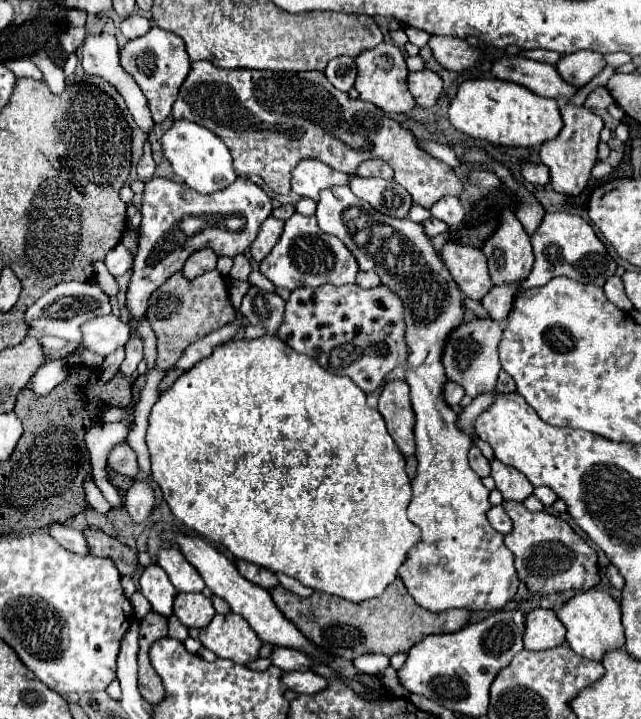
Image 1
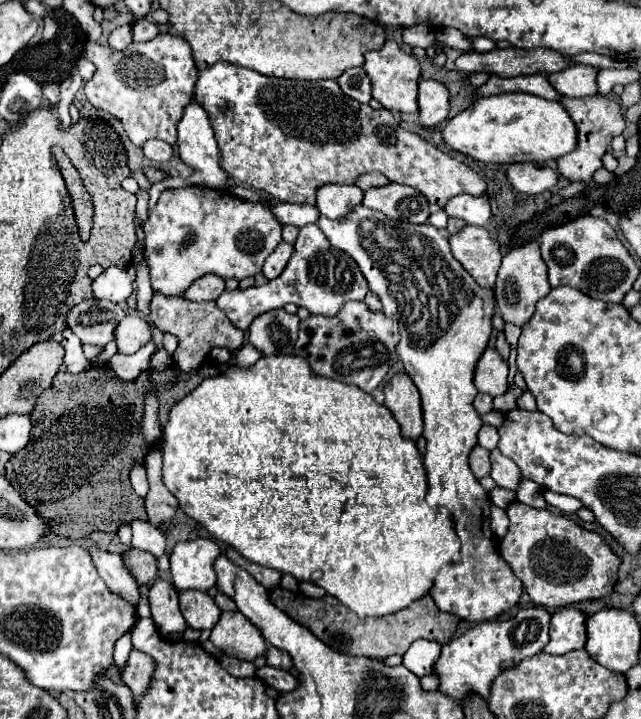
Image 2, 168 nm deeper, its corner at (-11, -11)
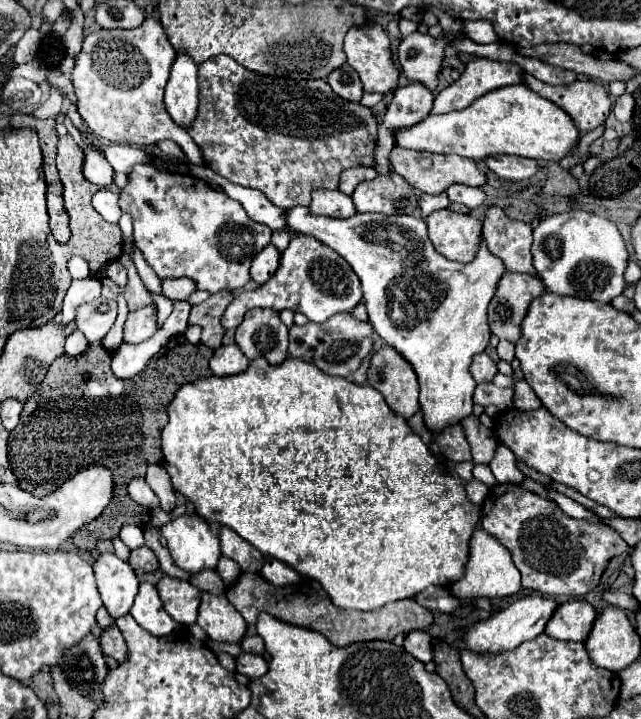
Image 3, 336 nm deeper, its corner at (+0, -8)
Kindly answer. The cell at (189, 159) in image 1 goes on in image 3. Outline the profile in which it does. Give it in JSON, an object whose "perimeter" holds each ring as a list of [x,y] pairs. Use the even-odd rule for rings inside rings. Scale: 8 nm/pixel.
{"perimeter":[[[177,52],[165,86],[165,106],[171,118],[187,128],[197,114],[197,64],[187,52]]]}

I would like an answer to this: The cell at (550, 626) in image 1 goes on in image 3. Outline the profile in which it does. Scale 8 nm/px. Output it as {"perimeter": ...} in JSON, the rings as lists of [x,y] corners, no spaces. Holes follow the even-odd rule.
{"perimeter":[[[573,600],[561,604],[557,614],[549,620],[545,632],[557,640],[585,640],[593,628],[597,610],[587,600]]]}

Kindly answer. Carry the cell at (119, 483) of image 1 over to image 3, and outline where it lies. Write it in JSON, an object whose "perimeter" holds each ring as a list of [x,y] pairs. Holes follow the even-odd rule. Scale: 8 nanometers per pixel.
{"perimeter":[[[177,336],[151,358],[141,374],[129,380],[117,380],[111,370],[113,352],[103,348],[101,340],[97,340],[81,356],[73,358],[63,354],[51,364],[41,386],[25,402],[17,428],[9,432],[9,460],[19,486],[35,496],[47,496],[51,488],[63,484],[81,468],[93,464],[109,464],[113,468],[113,476],[117,476],[113,504],[109,504],[103,516],[71,538],[77,548],[93,550],[99,540],[117,538],[125,524],[141,528],[149,524],[151,510],[131,500],[127,484],[133,478],[145,476],[147,462],[161,464],[161,430],[167,424],[167,406],[181,384],[211,376],[207,366],[211,354],[213,350],[205,346],[203,356],[201,344],[189,344],[185,336]],[[21,472],[29,472],[29,476],[33,472],[33,478],[21,476]]]}

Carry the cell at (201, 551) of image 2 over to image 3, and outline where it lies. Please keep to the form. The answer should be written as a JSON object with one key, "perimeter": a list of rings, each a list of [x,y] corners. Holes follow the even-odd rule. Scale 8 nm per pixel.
{"perimeter":[[[183,514],[163,524],[159,532],[167,538],[175,564],[189,574],[217,566],[221,556],[219,534],[213,534],[199,514]]]}

